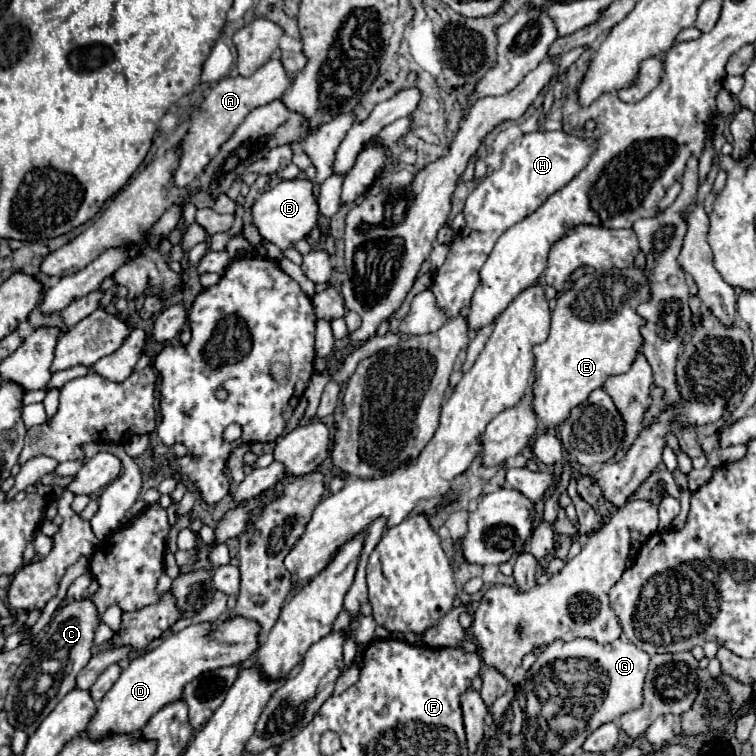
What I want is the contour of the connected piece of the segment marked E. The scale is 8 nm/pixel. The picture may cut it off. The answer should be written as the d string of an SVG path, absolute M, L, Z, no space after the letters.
M638 266L628 268L608 268L608 270L588 270L584 276L580 276L574 282L574 288L560 294L556 300L556 308L552 312L552 324L550 334L546 342L534 346L536 356L536 380L532 386L534 392L534 412L538 414L538 420L546 426L562 424L570 410L578 404L582 404L592 390L602 388L606 378L618 376L628 372L632 366L632 360L640 354L640 344L644 344L644 338L640 336L640 328L644 326L644 318L636 312L638 304L650 300L650 284L646 280L646 270Z

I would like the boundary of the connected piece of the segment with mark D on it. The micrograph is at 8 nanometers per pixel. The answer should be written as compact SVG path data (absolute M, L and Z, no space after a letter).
M226 616L214 622L192 624L168 638L162 638L162 642L150 652L130 660L118 682L98 704L98 712L86 728L86 736L98 740L110 734L138 732L160 708L180 700L184 686L196 676L224 666L242 664L258 646L260 624L256 624L256 620L244 620L244 616Z

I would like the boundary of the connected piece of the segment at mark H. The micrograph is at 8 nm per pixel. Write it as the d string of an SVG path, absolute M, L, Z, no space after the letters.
M536 130L512 142L502 156L500 168L482 178L476 190L468 196L464 206L464 218L468 224L452 240L446 262L432 276L430 290L448 320L456 318L460 310L470 304L476 284L480 284L480 268L488 260L496 240L512 228L512 224L518 224L524 216L540 208L548 196L564 188L588 164L592 152L592 140L580 140L564 132Z

